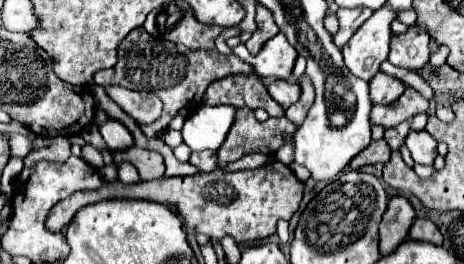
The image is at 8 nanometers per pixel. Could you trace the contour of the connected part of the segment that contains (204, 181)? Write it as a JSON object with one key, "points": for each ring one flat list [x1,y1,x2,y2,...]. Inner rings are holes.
{"points":[[273,160,255,170,241,170,241,172,209,172,209,174,193,174,193,176,177,176,177,178,157,178,149,182,139,182,125,186,119,180,113,184,103,184,101,190,85,190,77,192,65,202,57,204,47,218,51,230,63,230,71,218,83,206,103,202,103,200,123,200,123,198,137,198,137,200,153,200,153,202,169,202,177,206,185,224,209,238,221,240,225,236,233,236,237,244,249,240,261,240,273,236,277,230,279,220,291,220,297,212,301,198,303,198,303,182,289,170,289,166]]}

